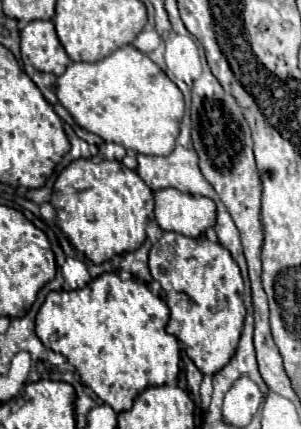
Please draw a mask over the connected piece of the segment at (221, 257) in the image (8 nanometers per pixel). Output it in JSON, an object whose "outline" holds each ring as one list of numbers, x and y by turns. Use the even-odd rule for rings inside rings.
{"outline":[[164,232,150,250,150,272,166,292,166,304,170,308,166,330,182,342,188,358,202,374,214,376,234,356,246,316,242,302,244,282,238,264,234,264,222,244,206,236,194,240,176,232]]}

